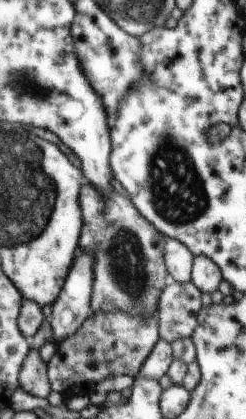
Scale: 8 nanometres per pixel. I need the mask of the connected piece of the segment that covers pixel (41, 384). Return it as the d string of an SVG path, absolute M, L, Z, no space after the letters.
M29 350L19 372L18 384L21 389L30 395L49 397L52 389L48 379L47 366L43 359L41 359L39 350Z

